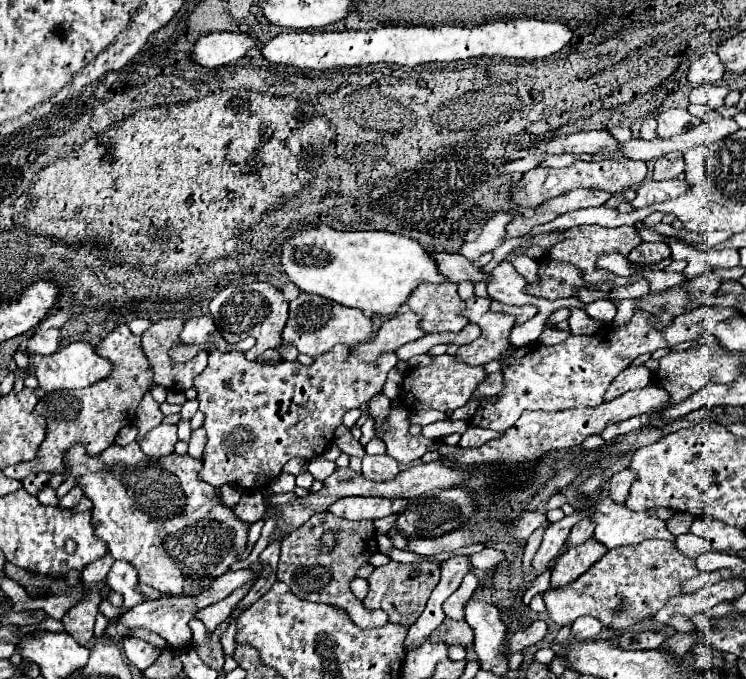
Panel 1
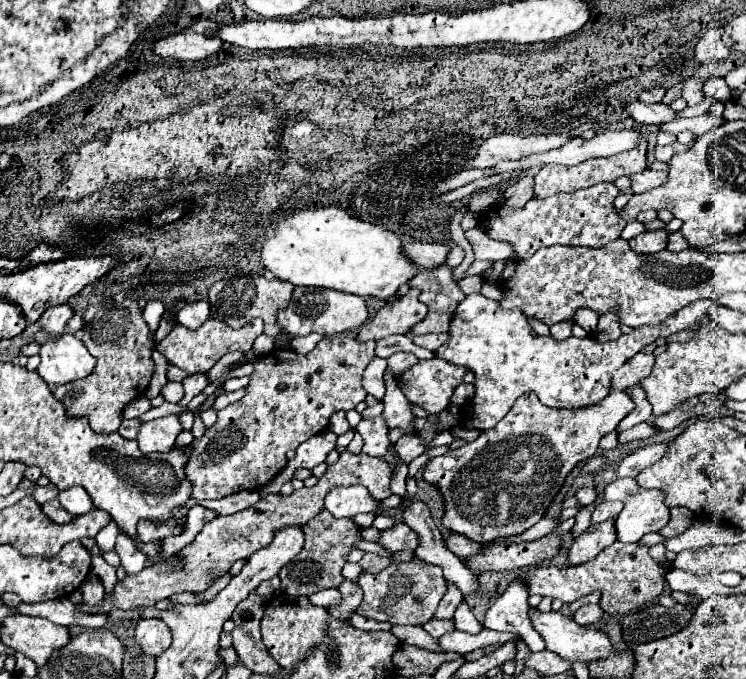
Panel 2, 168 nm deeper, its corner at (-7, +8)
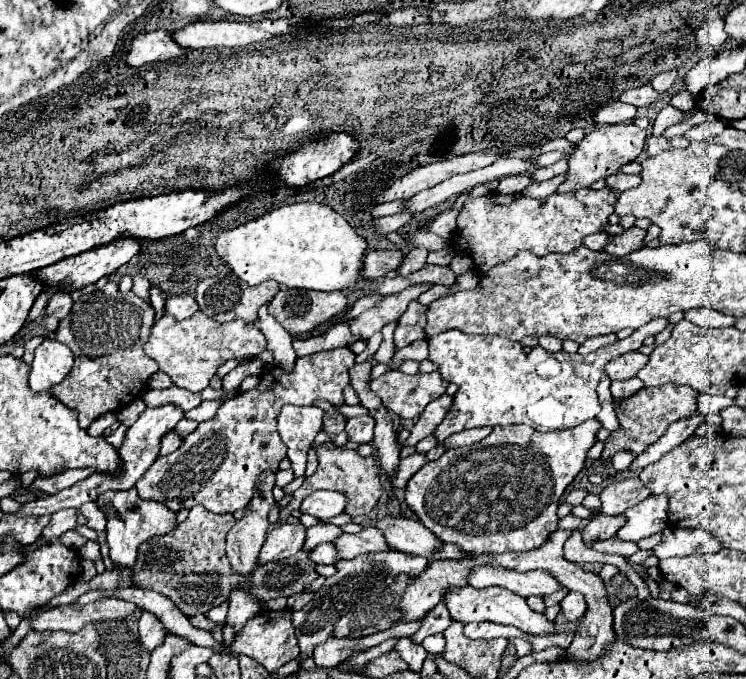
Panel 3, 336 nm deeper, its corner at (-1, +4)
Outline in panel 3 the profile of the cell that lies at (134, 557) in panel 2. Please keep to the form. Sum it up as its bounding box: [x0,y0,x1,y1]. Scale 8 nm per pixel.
[96,489,176,565]

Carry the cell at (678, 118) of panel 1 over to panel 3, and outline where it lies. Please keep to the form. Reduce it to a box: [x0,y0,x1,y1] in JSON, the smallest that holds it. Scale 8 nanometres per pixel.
[592,101,636,125]

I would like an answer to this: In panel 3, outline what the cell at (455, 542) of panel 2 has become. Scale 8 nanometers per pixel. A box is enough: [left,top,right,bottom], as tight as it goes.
[374,517,442,557]

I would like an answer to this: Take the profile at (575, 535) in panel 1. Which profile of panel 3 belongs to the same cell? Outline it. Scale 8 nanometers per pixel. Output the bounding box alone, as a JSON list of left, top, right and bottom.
[600,479,650,515]

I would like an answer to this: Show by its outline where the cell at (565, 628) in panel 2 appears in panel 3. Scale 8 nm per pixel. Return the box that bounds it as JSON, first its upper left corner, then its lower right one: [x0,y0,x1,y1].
[444,587,554,635]

